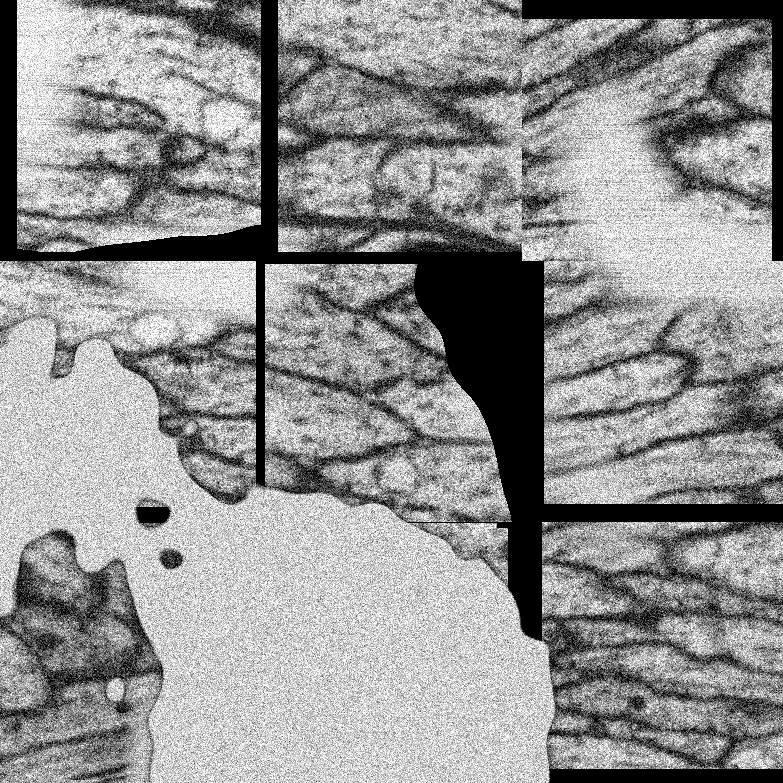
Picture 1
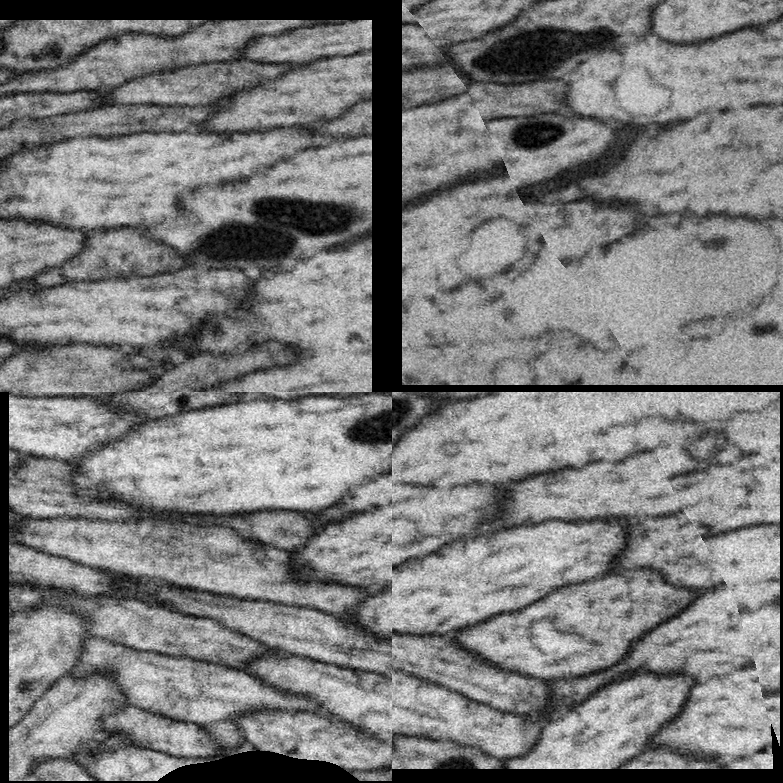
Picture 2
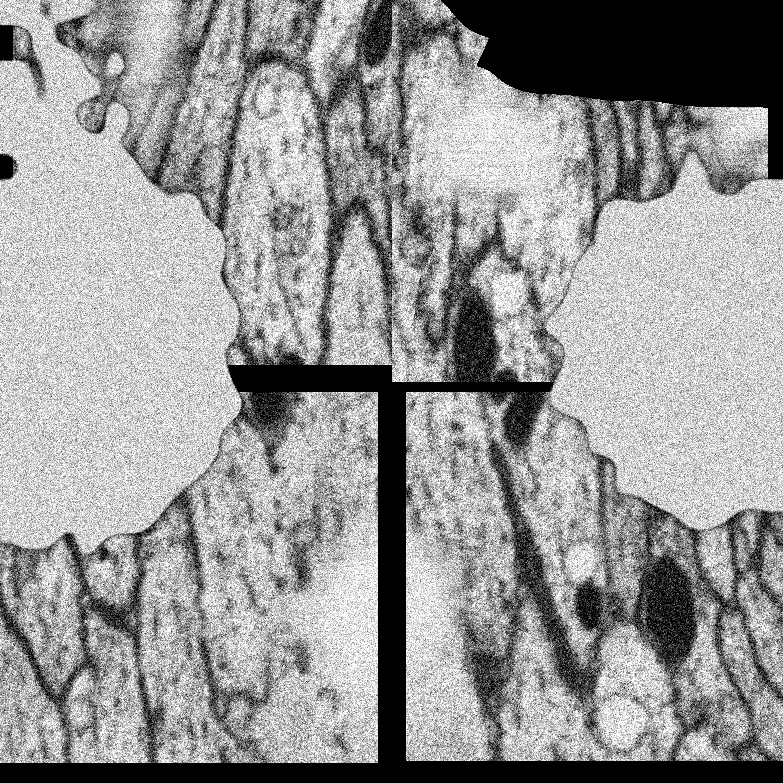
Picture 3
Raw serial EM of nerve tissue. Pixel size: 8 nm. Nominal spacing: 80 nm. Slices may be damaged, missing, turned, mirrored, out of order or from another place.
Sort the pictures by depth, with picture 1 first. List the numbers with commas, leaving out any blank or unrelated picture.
1, 2, 3

